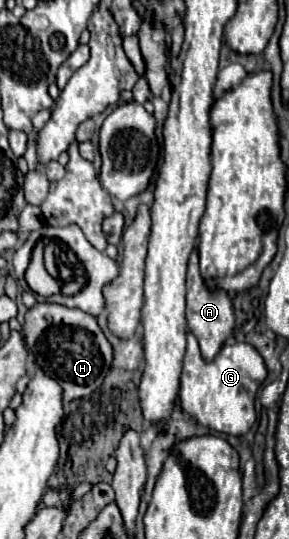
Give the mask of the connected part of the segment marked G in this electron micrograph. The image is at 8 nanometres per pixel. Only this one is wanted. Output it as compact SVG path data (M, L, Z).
M187 331L187 351L181 371L179 405L181 409L195 417L201 425L217 433L245 435L255 423L255 397L259 387L267 377L263 357L249 343L223 345L213 361L205 361L199 343L191 331Z

